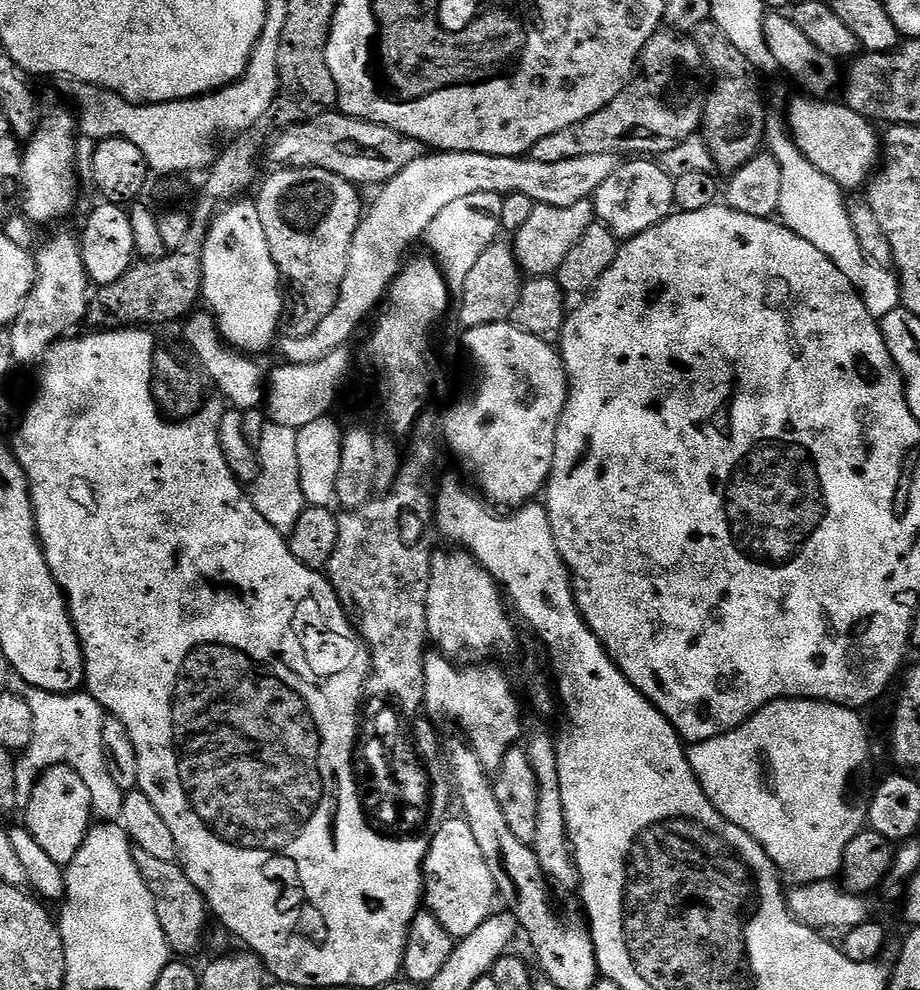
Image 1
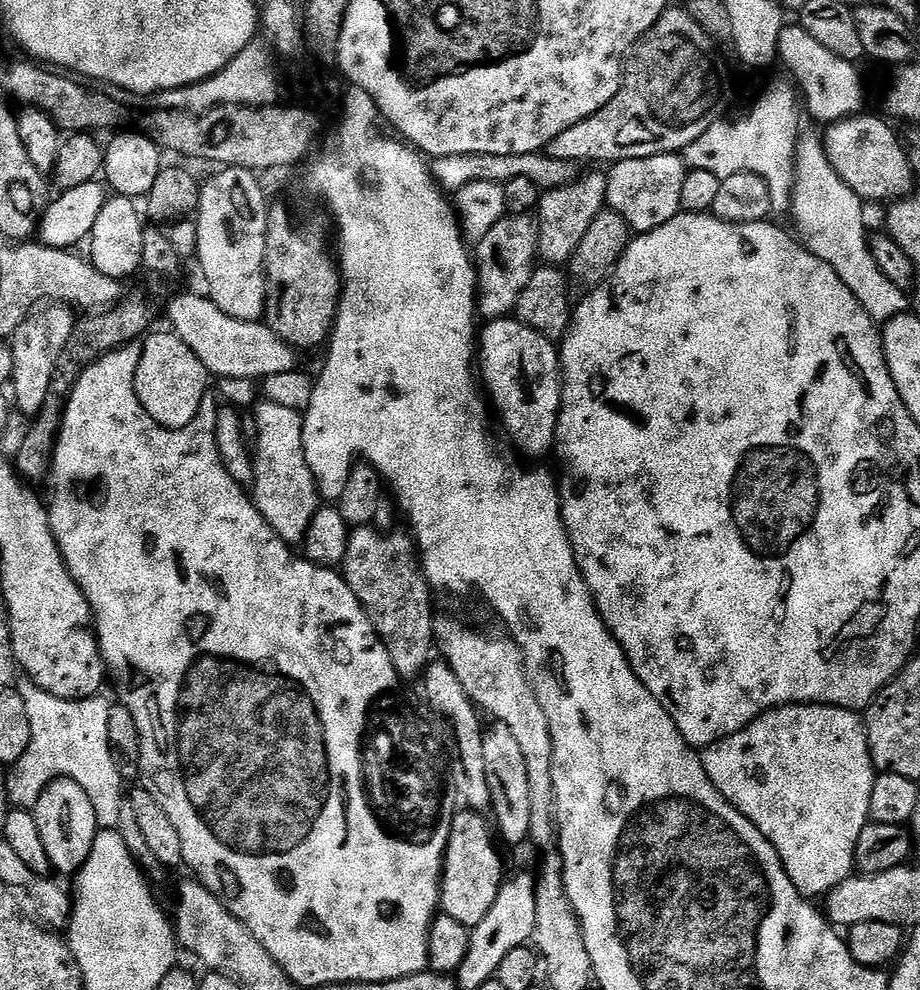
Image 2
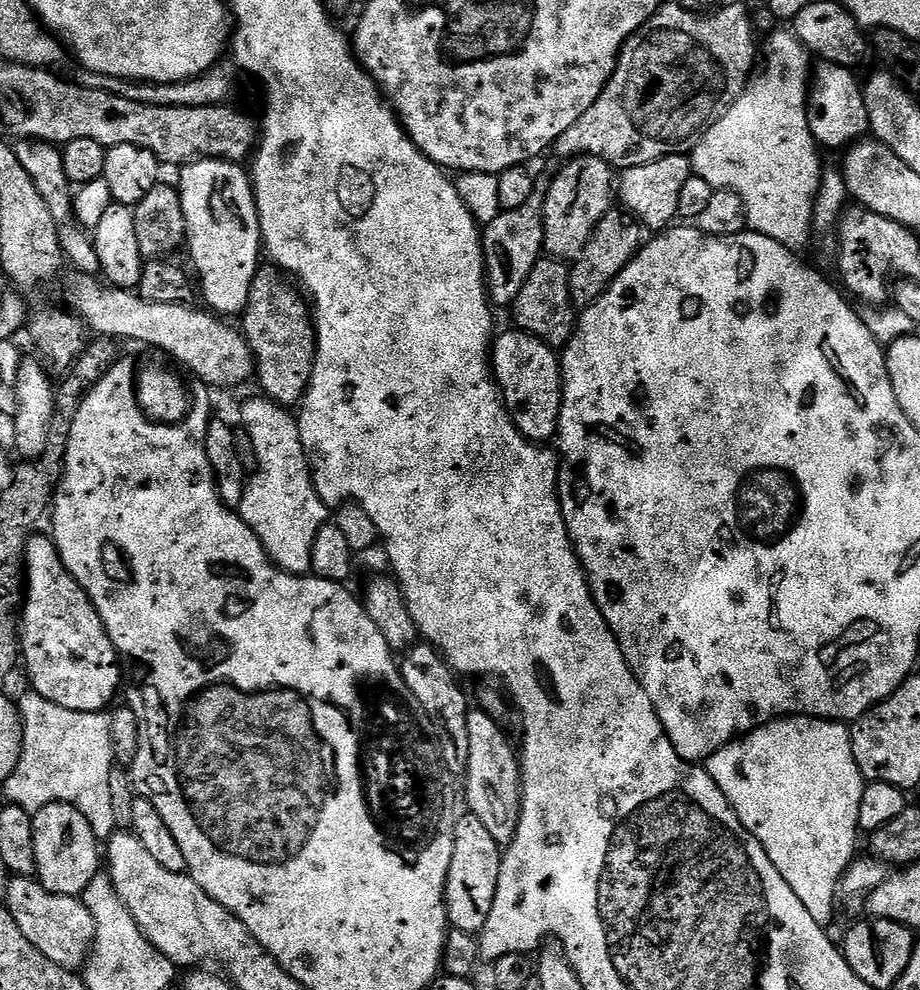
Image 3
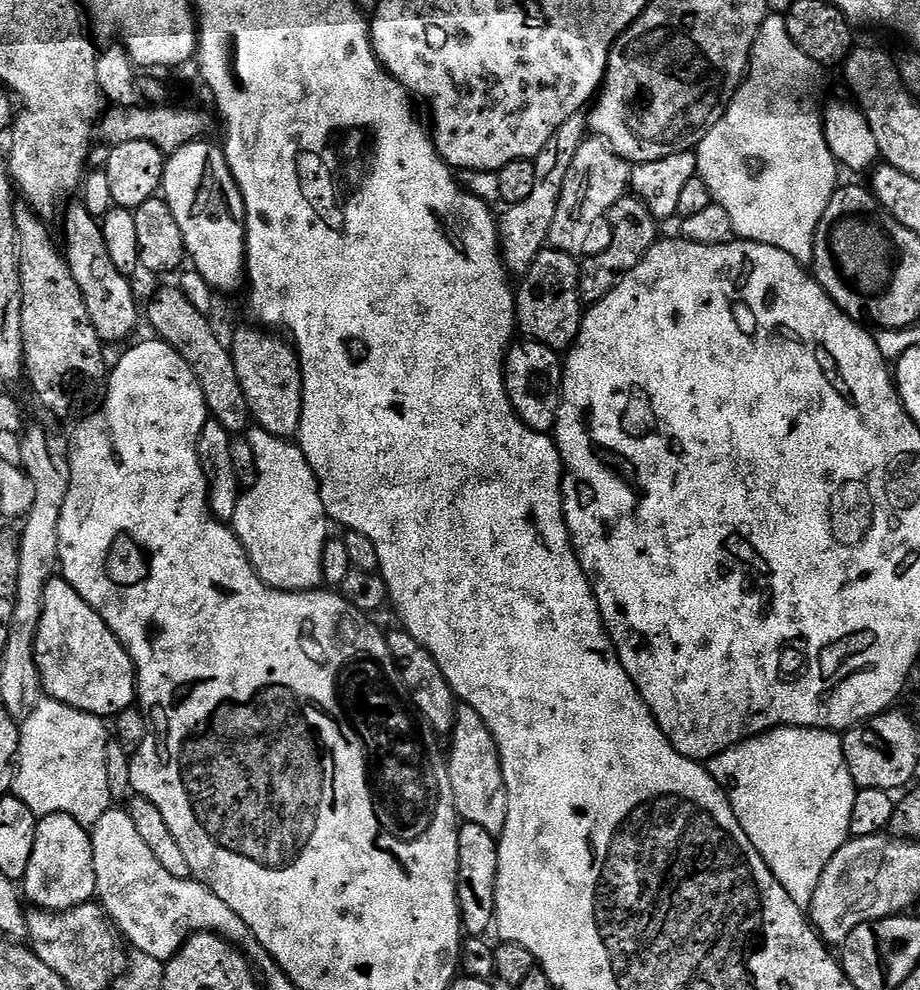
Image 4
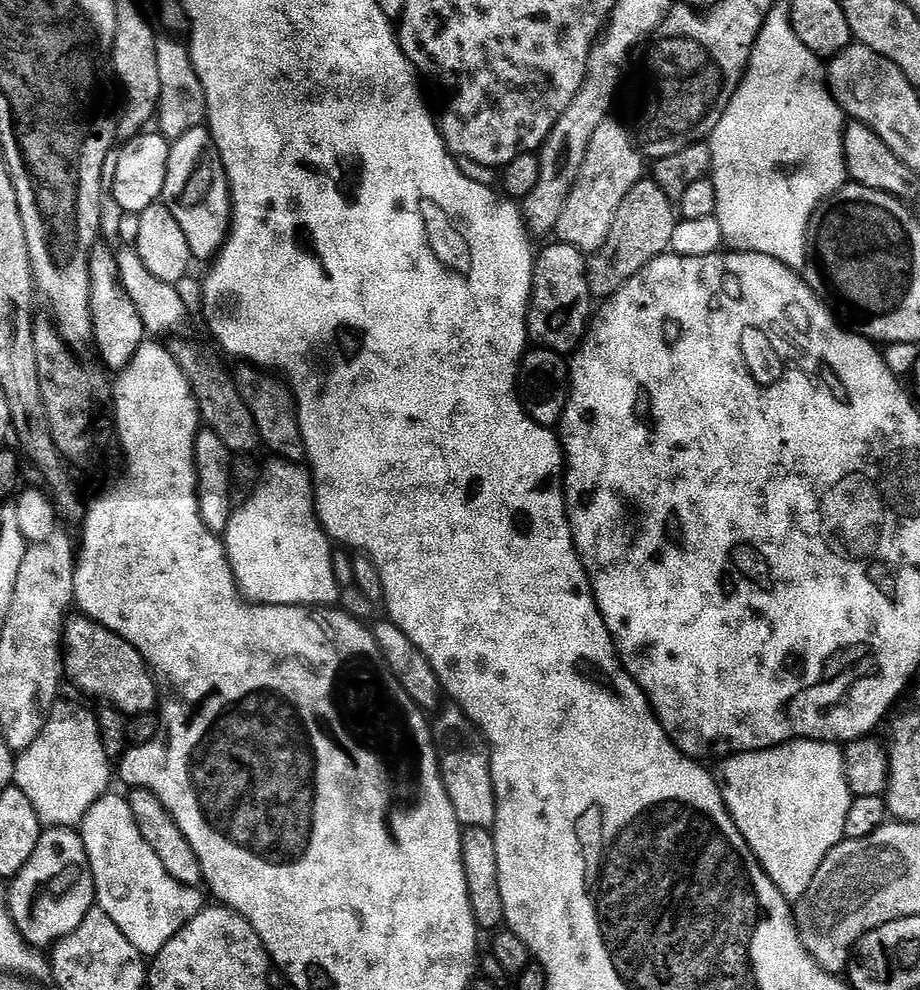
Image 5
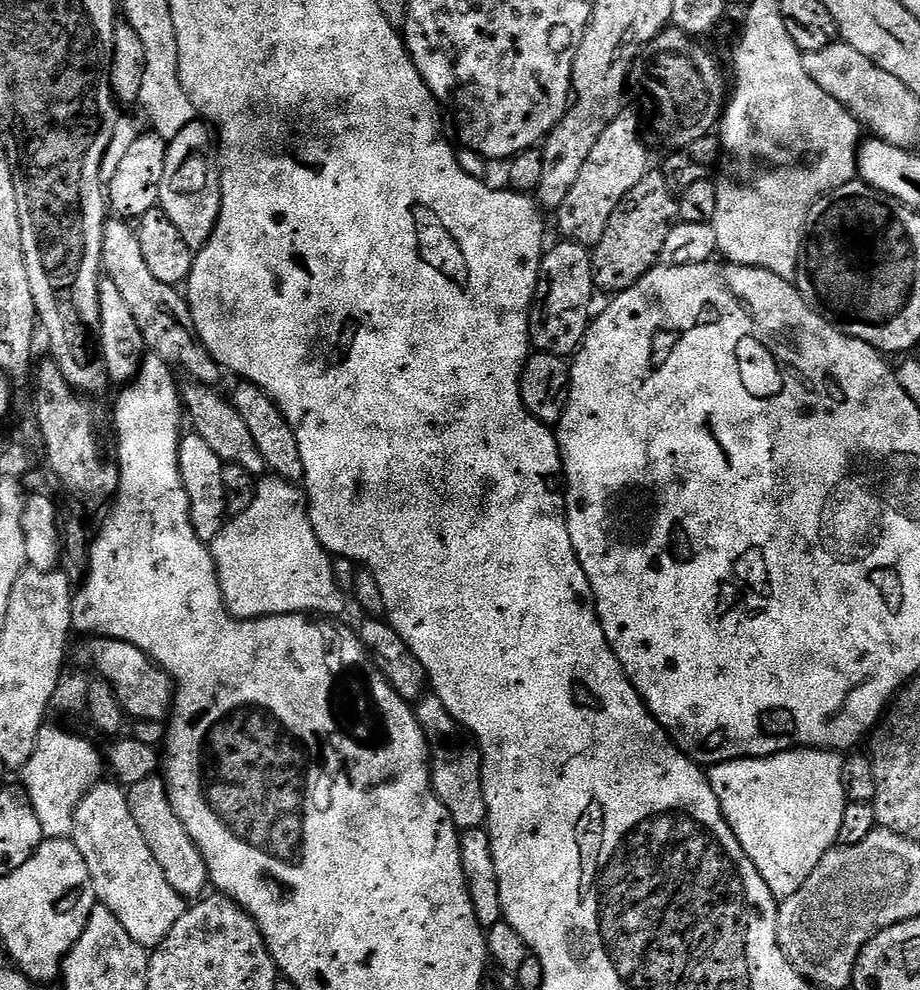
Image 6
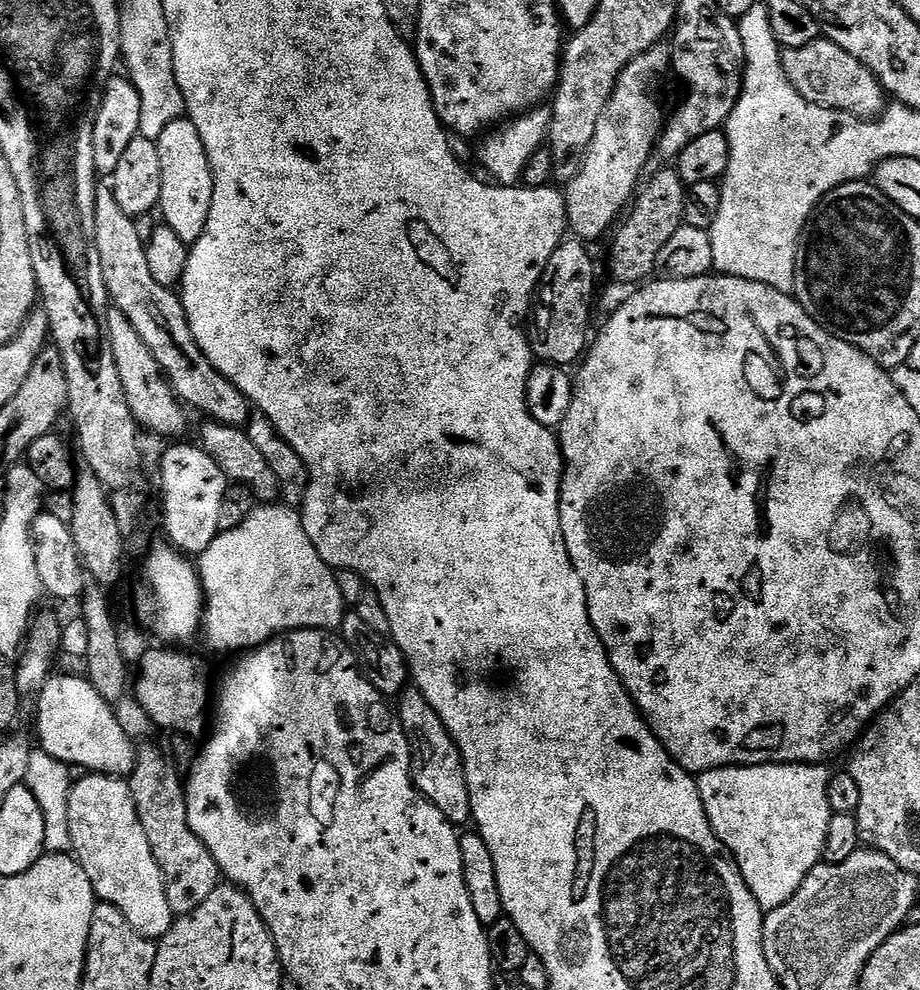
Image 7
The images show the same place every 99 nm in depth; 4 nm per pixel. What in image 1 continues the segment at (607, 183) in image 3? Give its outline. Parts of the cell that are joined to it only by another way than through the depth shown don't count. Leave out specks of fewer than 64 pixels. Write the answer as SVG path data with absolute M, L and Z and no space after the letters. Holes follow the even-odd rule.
M591 199L574 202L574 206L536 205L534 214L530 214L526 226L514 233L514 251L516 261L520 263L521 273L529 277L552 276L562 266L566 254L570 254L574 242L586 234L586 226L594 222Z

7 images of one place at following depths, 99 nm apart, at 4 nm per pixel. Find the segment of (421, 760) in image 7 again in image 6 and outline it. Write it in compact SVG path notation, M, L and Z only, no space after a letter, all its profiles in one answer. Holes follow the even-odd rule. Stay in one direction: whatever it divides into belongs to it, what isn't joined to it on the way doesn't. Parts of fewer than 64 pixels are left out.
M428 694L419 701L420 722L424 735L428 737L430 753L430 771L432 773L432 788L442 806L450 814L457 829L482 828L488 823L486 798L482 794L480 781L480 754L471 739L464 740L465 733L459 724L451 718L446 718L442 702L434 694Z

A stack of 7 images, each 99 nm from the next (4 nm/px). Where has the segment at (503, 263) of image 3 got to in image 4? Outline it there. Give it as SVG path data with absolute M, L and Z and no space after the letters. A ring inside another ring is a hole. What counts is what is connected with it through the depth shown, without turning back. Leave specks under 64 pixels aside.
M571 116L558 130L554 130L554 138L542 146L542 150L534 157L534 190L523 202L509 204L503 209L504 217L498 220L500 234L500 255L505 268L513 277L523 278L530 270L534 258L543 252L548 244L550 226L554 222L554 210L558 210L558 198L562 198L562 186L566 182L566 174L570 174L570 165L578 154L578 146L586 138L586 124L580 116Z

